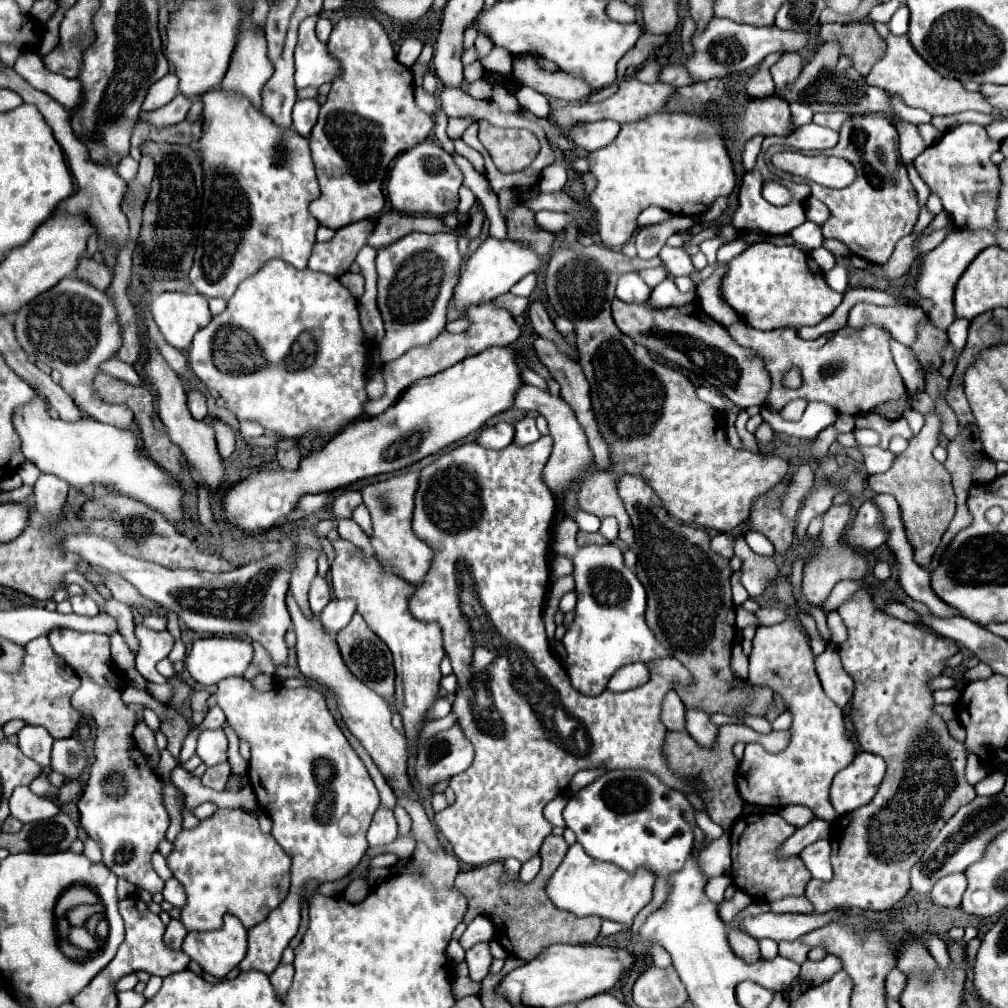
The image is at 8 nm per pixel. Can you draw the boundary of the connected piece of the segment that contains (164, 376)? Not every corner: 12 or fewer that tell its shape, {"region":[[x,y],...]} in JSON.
{"region":[[151,347],[159,417],[207,493],[225,483],[213,427],[189,415],[179,375]]}

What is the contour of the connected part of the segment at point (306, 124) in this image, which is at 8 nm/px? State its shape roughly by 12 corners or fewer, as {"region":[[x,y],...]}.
{"region":[[297,101],[293,107],[293,129],[309,139],[317,123],[319,103]]}

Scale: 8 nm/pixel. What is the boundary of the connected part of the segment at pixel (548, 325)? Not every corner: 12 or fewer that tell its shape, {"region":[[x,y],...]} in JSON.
{"region":[[543,303],[529,305],[533,329],[553,341],[561,353],[579,361],[579,351],[571,347],[555,329]]}

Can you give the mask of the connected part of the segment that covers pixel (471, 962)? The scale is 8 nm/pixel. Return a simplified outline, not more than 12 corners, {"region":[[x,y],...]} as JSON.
{"region":[[477,943],[467,951],[469,977],[481,983],[493,961],[489,943]]}

